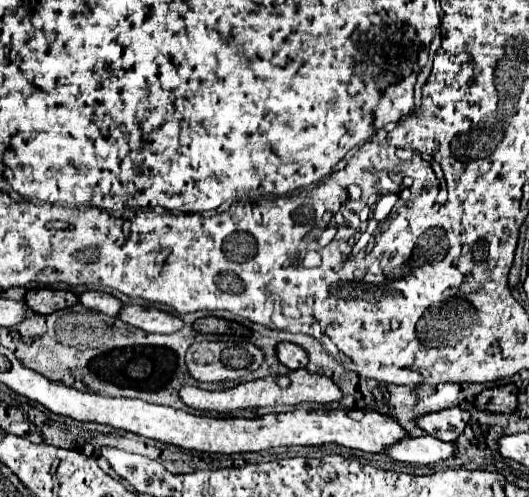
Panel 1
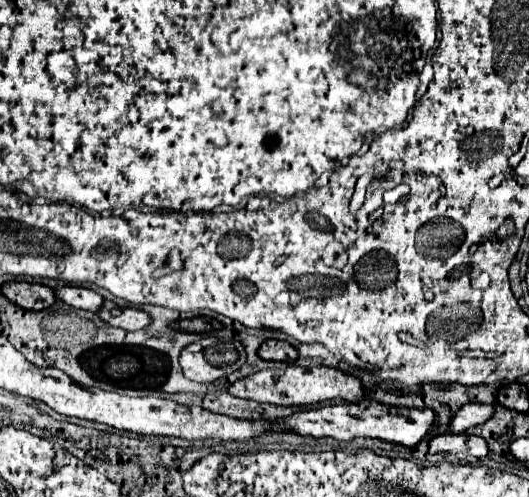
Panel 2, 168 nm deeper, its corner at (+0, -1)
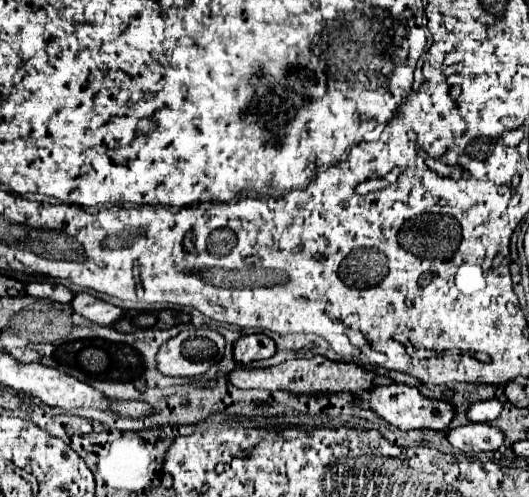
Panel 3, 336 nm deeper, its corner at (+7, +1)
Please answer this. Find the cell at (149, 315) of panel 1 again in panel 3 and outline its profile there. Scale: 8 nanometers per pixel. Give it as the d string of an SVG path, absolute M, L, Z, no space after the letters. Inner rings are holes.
M76 293L72 307L76 313L80 313L82 317L90 319L92 323L98 325L106 325L112 327L114 323L118 323L124 317L124 311L112 303L106 303L90 293Z

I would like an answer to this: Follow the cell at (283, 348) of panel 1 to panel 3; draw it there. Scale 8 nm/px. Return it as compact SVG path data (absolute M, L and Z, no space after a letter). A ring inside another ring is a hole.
M256 333L256 335L244 335L236 341L234 345L234 359L236 363L252 363L258 359L268 359L276 355L276 343L264 335L264 333Z

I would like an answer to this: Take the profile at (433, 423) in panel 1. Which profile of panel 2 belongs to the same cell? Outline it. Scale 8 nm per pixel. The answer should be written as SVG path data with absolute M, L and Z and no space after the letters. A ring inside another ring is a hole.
M469 403L469 405L463 405L457 411L457 415L453 417L449 429L453 433L467 431L469 427L485 423L493 413L495 413L495 405L491 405L491 403Z

